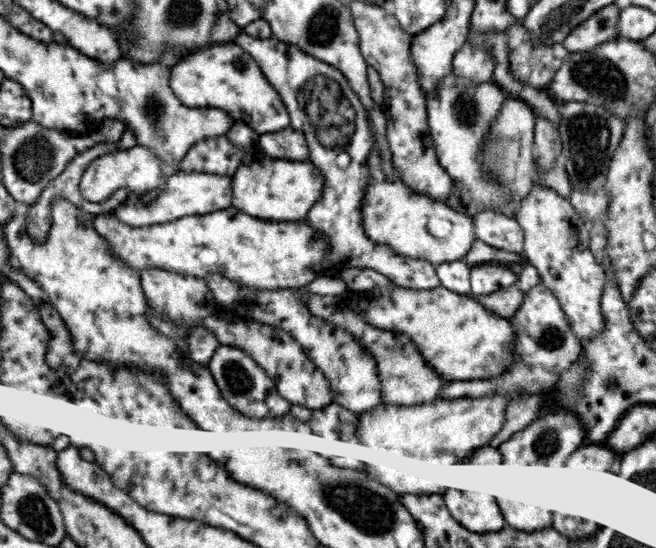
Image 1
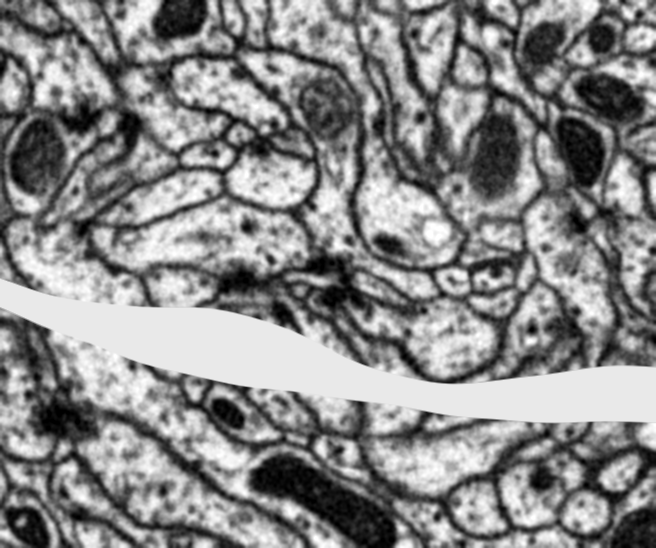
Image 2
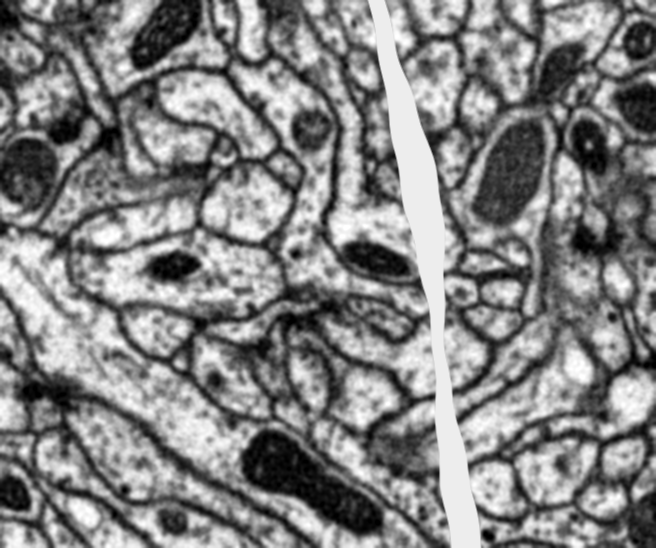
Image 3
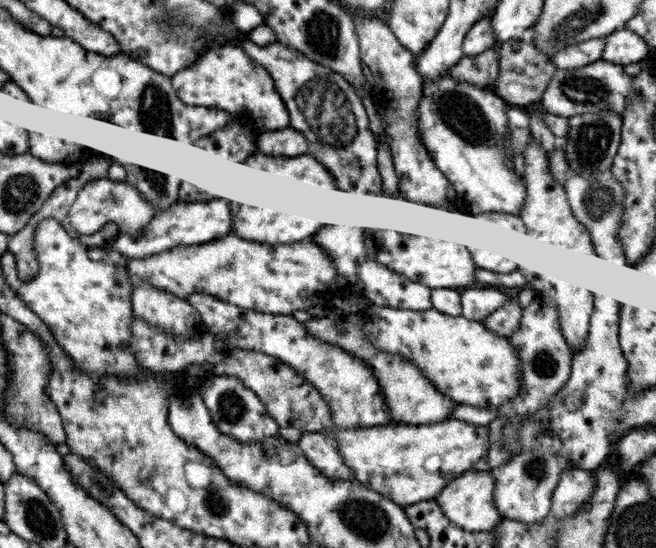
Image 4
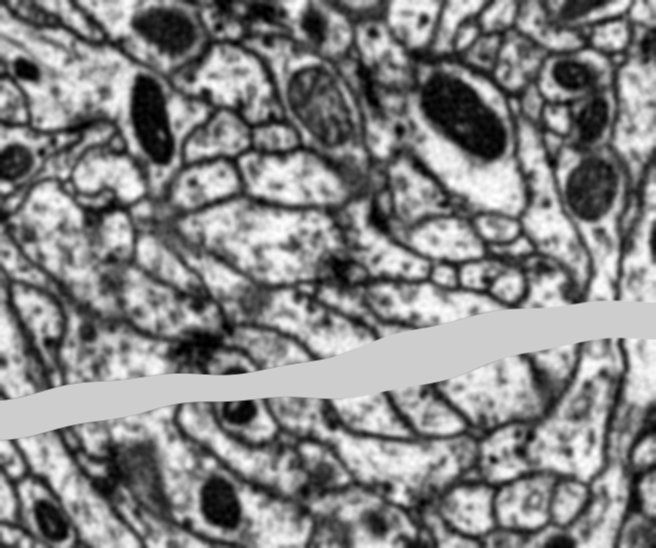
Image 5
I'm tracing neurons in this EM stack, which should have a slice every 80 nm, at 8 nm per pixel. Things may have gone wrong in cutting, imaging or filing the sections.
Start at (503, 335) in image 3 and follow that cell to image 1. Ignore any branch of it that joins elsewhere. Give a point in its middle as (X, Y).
(504, 304)

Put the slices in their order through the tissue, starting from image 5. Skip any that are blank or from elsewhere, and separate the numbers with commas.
5, 4, 1, 2, 3

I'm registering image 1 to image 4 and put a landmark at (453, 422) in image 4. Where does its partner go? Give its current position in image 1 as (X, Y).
(458, 401)

